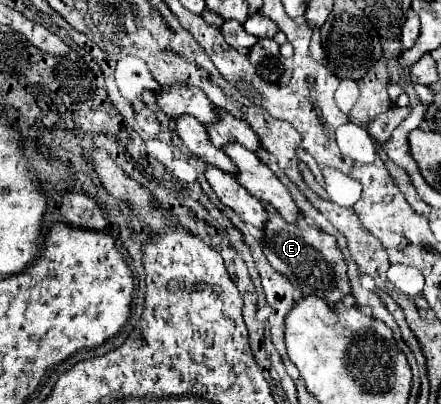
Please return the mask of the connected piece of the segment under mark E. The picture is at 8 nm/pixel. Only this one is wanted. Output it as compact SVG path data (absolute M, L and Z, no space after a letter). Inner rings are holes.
M268 206L268 226L264 230L264 254L274 270L284 274L304 294L320 296L334 306L352 292L348 282L348 262L342 256L336 238L326 232L312 228L304 218L298 224L286 222L272 206Z

